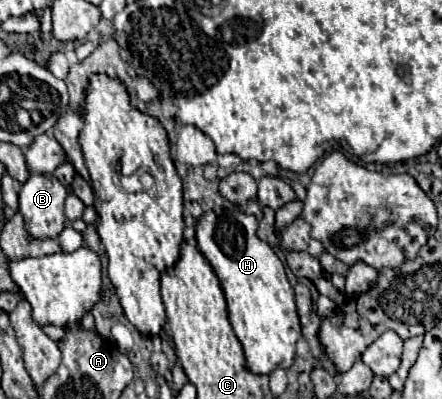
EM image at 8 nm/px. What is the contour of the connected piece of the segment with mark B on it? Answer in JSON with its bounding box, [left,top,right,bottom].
[19,173,67,239]

